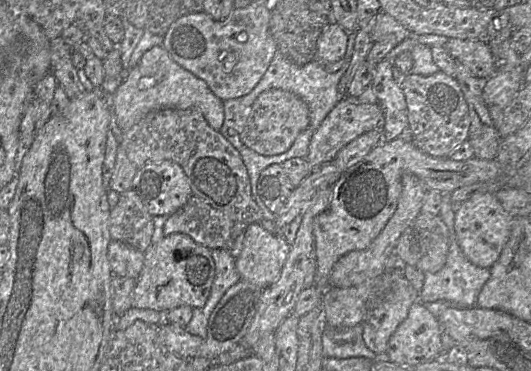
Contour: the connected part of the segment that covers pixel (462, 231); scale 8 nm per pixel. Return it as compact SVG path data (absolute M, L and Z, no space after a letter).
M477 193L457 205L454 229L465 257L480 268L491 268L510 238L512 218L494 193Z

